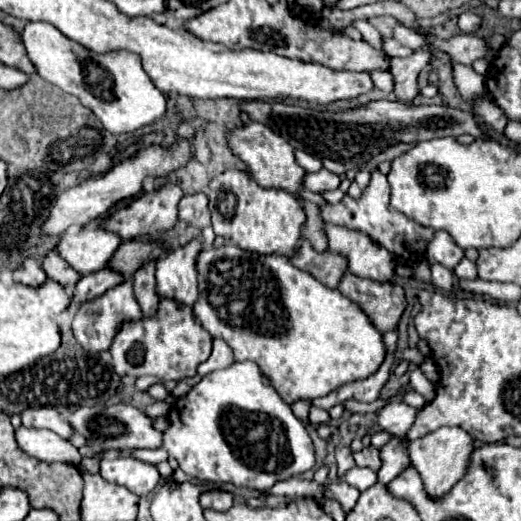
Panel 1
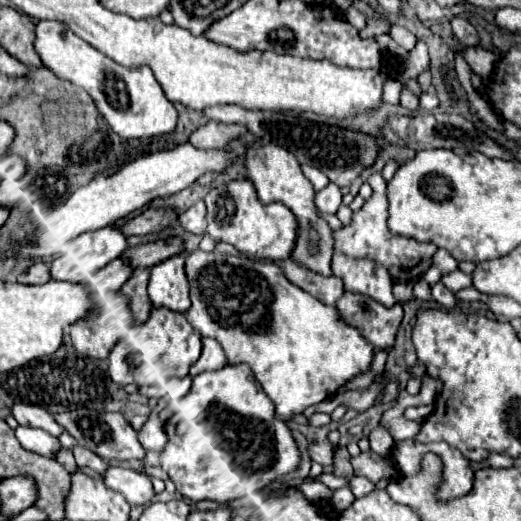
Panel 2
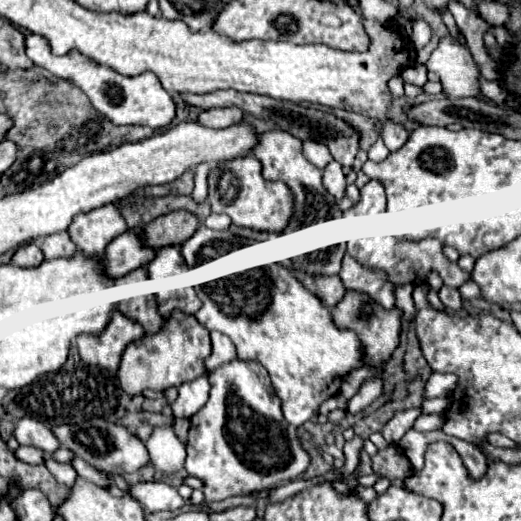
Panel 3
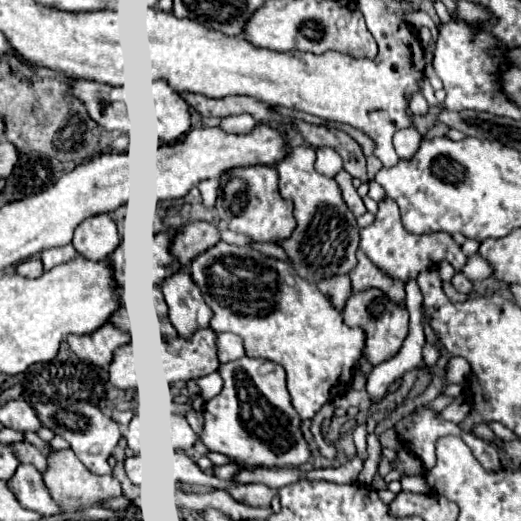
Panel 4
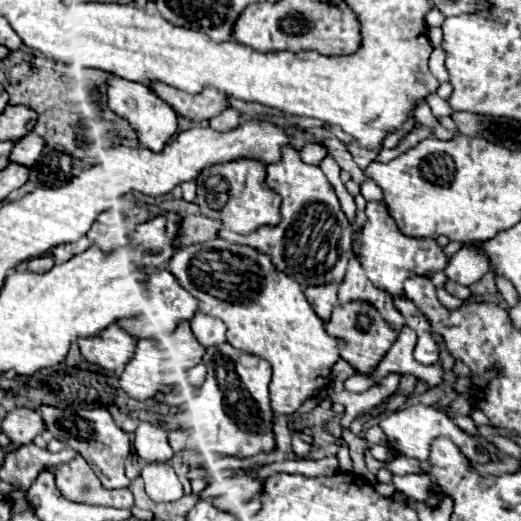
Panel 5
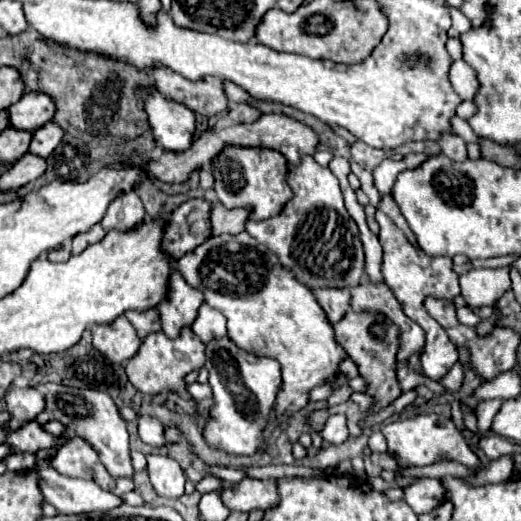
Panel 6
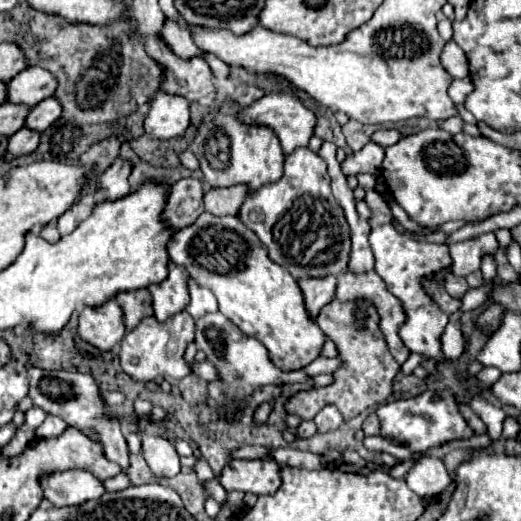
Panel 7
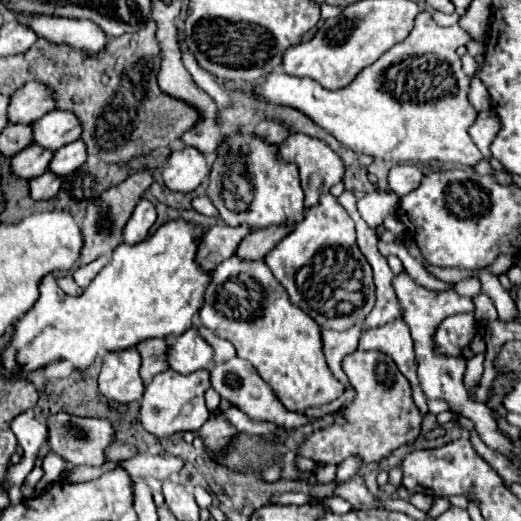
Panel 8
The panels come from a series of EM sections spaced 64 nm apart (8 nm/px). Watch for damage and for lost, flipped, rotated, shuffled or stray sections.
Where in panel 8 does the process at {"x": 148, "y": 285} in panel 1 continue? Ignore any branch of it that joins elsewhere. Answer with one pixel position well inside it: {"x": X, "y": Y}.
{"x": 154, "y": 353}

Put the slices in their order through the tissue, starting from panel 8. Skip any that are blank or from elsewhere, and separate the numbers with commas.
8, 7, 6, 5, 4, 3, 2, 1

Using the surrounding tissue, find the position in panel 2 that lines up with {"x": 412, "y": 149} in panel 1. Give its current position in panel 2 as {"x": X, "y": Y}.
{"x": 412, "y": 161}

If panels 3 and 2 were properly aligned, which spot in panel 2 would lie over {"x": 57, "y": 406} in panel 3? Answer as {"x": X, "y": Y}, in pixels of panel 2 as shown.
{"x": 51, "y": 391}

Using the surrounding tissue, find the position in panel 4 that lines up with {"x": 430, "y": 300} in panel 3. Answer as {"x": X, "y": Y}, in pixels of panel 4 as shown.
{"x": 438, "y": 282}

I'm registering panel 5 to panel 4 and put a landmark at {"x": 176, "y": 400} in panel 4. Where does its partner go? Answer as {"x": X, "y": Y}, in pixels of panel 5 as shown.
{"x": 160, "y": 406}

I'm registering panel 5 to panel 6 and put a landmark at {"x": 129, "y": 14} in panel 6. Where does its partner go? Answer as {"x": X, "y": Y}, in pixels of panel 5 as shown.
{"x": 117, "y": 16}

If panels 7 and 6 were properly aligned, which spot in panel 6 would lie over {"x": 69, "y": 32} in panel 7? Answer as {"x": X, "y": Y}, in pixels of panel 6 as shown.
{"x": 76, "y": 50}

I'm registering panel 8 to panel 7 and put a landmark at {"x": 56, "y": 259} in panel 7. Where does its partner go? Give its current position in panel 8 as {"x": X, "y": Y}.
{"x": 75, "y": 309}

